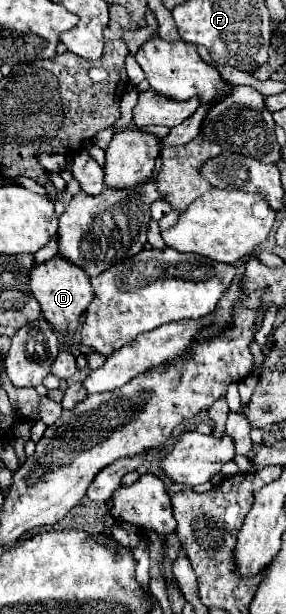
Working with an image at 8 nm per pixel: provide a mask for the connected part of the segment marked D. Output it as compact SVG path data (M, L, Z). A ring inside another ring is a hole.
M55 255L47 263L35 263L31 269L31 291L35 299L41 303L43 317L61 333L67 335L67 345L75 343L75 333L81 315L93 301L93 289L89 283L89 275L75 267L75 263L67 263L61 255Z

